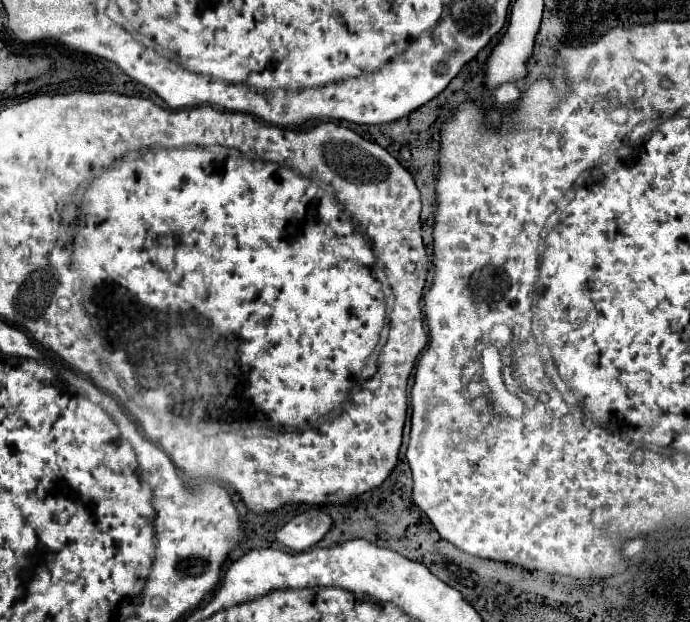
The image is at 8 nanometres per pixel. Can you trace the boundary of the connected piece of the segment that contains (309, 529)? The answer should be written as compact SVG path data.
M308 509L276 531L276 539L292 551L314 547L332 527L332 517L320 509Z

